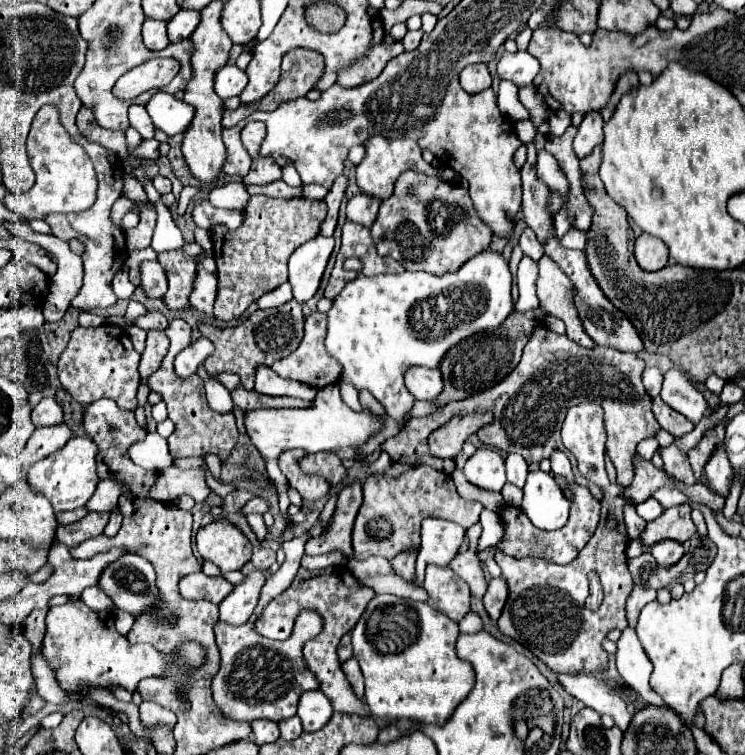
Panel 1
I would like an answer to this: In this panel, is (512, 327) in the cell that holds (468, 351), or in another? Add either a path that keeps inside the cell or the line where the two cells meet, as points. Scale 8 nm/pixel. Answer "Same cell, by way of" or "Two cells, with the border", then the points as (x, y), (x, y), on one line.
Same cell, by way of (494, 343)

